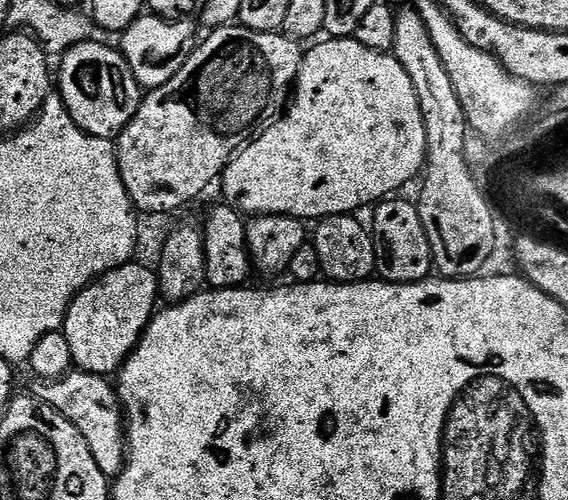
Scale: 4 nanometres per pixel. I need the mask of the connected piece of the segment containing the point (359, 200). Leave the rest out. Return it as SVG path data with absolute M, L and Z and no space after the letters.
M332 38L327 42L329 43L328 52L305 51L304 60L296 75L290 103L283 115L259 133L255 140L245 144L224 169L222 173L222 185L224 184L222 200L229 208L234 208L237 212L247 214L252 218L292 216L295 220L319 222L325 220L327 216L346 216L359 213L359 208L364 208L367 204L375 206L389 199L393 194L399 193L396 192L399 188L406 187L415 176L417 179L423 173L428 159L426 126L424 125L424 115L418 106L418 94L414 94L414 82L410 82L410 74L406 74L406 70L402 70L402 66L396 61L395 56L378 50L370 50L359 44L355 38Z

